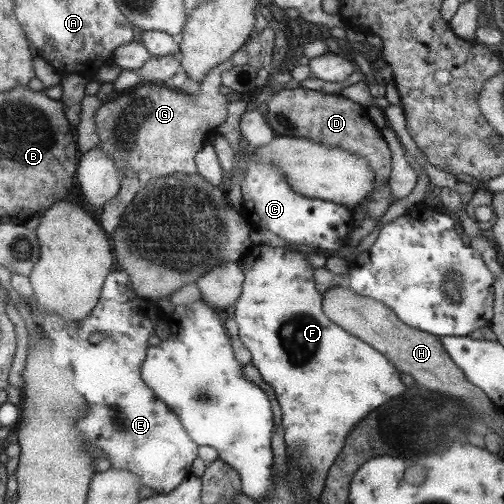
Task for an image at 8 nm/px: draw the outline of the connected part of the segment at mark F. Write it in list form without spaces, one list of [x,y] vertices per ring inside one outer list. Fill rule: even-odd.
[[[256,244],[238,261],[246,273],[243,294],[240,295],[231,314],[238,324],[239,339],[250,351],[251,362],[258,368],[262,379],[274,388],[282,411],[287,452],[292,454],[294,470],[306,474],[307,496],[319,501],[326,483],[326,476],[342,452],[346,434],[368,412],[382,406],[388,398],[406,392],[400,372],[373,345],[346,329],[340,328],[323,311],[323,294],[316,290],[314,282],[314,257],[292,252],[284,247]]]

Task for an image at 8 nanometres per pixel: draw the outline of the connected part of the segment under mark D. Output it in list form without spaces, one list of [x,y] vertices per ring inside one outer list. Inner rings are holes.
[[[299,86],[294,89],[282,89],[272,96],[272,100],[266,106],[267,122],[275,129],[276,136],[306,138],[364,157],[371,164],[371,170],[375,174],[372,192],[390,182],[392,152],[389,146],[386,146],[385,138],[382,138],[378,127],[368,118],[368,112],[355,101],[340,94],[326,94]]]

